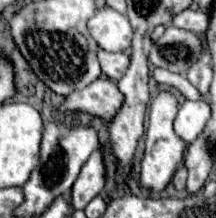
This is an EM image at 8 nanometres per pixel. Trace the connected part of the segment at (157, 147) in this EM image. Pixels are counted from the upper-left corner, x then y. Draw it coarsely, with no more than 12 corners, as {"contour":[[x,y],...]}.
{"contour":[[160,92],[150,106],[140,184],[162,192],[184,158],[172,128],[178,102]]}

